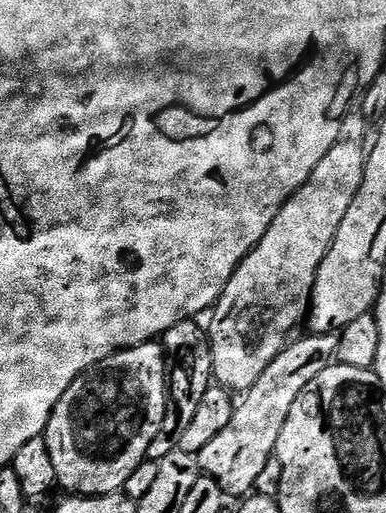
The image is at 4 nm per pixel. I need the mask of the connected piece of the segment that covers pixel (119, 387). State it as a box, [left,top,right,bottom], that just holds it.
[44,342,170,496]

